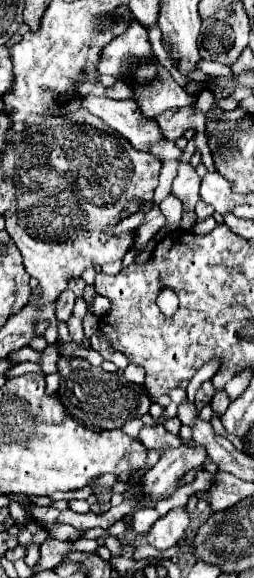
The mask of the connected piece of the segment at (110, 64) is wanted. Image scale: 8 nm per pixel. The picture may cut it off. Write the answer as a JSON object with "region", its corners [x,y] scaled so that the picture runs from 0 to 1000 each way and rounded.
{"region":[[[528,35],[488,59],[406,83],[382,121],[390,128],[433,128],[472,142],[504,142],[535,111],[598,100],[606,90],[583,69],[583,55]]]}

